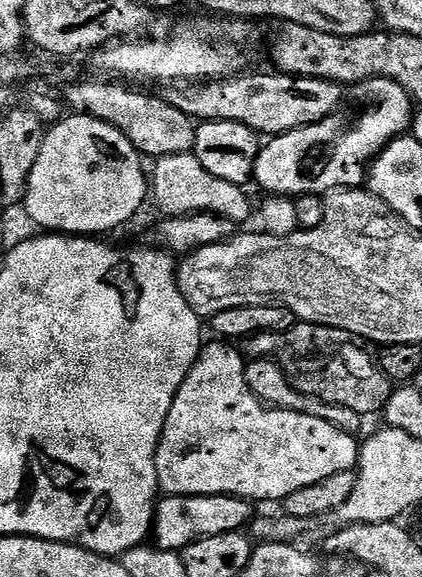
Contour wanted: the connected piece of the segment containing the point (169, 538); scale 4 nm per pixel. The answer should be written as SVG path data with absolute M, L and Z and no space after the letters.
M168 495L158 500L153 520L153 543L161 551L182 553L193 541L217 533L243 531L252 518L252 504L233 495Z

